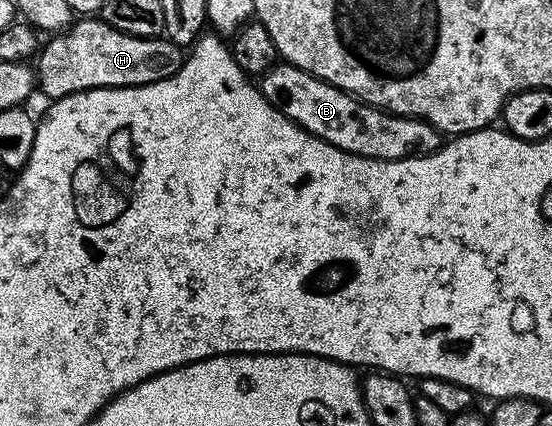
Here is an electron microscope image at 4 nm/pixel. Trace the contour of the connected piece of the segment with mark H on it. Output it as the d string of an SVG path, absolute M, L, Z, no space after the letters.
M83 16L72 21L62 32L55 32L51 38L42 43L37 54L37 86L47 100L64 98L66 94L79 94L82 90L102 90L105 86L144 86L157 84L157 80L165 80L173 76L183 67L184 51L173 44L166 36L142 38L129 36L125 32L117 32L99 16Z

